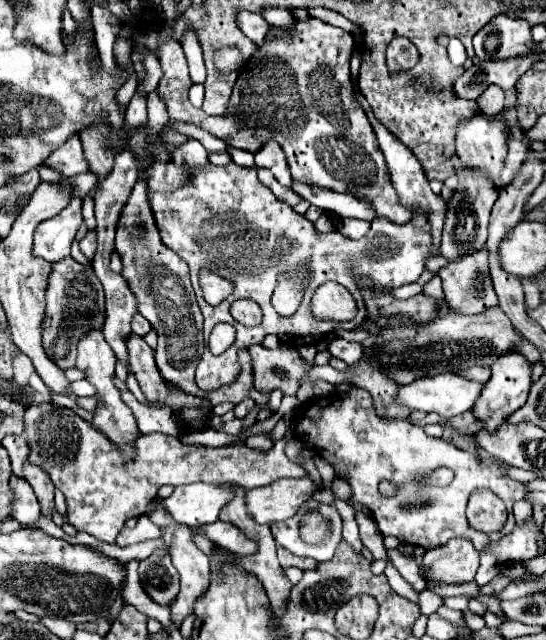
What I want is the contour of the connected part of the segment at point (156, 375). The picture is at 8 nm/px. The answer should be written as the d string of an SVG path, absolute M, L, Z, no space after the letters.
M130 334L128 338L128 368L130 372L136 374L136 380L150 404L160 404L160 406L198 406L204 412L210 412L210 400L208 398L198 398L198 396L188 396L186 392L180 392L180 388L168 388L164 384L164 378L160 376L160 370L156 368L154 362L154 350L136 334Z

